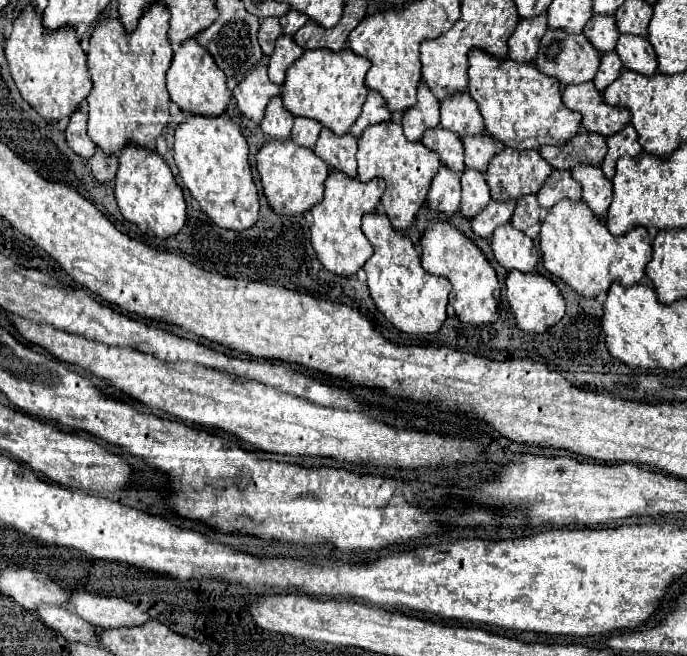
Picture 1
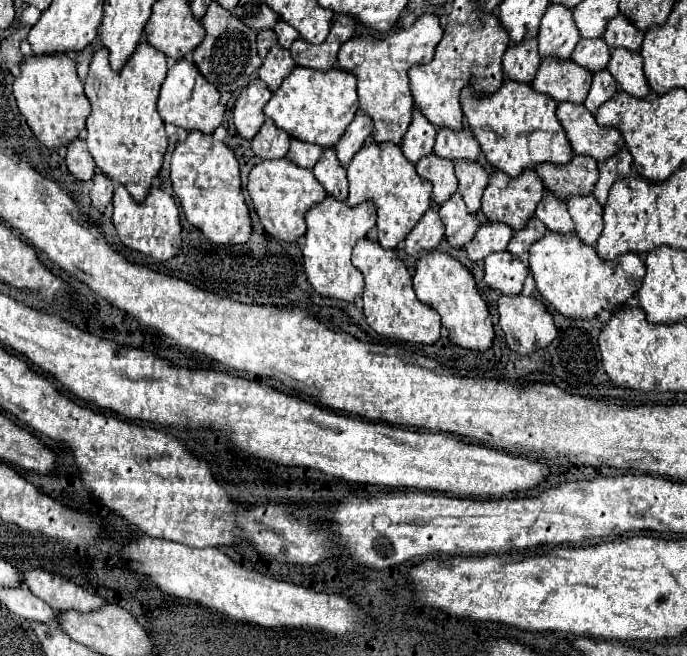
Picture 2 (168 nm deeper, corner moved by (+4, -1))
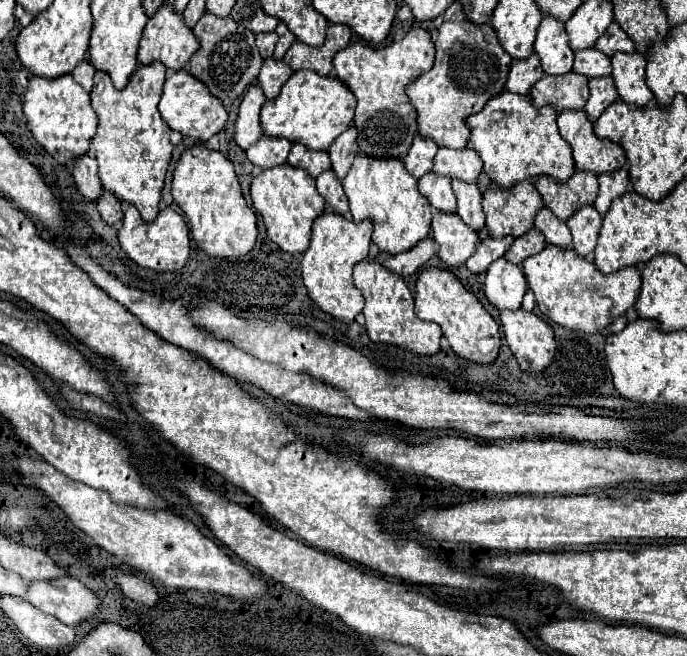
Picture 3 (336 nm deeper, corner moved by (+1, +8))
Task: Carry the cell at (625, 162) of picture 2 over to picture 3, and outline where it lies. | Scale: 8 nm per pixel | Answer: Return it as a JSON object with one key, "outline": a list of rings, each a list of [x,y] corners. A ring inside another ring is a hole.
{"outline":[[[625,168],[617,170],[617,174],[601,174],[599,196],[595,200],[597,212],[603,216],[609,210],[611,202],[627,192],[627,186],[629,186],[629,174],[627,174]]]}

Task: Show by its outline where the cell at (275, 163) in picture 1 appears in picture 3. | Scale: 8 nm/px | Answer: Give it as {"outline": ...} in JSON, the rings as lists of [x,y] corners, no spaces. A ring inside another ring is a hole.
{"outline":[[[289,164],[263,170],[251,184],[251,200],[265,222],[271,242],[275,242],[287,254],[303,254],[307,250],[311,226],[315,218],[325,212],[325,200],[317,194],[313,178],[303,174],[303,170],[293,170]]]}

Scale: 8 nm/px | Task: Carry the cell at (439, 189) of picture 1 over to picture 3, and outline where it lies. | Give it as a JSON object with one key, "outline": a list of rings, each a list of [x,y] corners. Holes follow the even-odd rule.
{"outline":[[[425,238],[425,242],[419,242],[413,250],[409,250],[409,254],[397,254],[393,258],[387,258],[383,260],[381,264],[393,272],[393,274],[399,274],[399,276],[411,276],[415,274],[431,256],[435,254],[435,246],[433,246],[433,238]]]}

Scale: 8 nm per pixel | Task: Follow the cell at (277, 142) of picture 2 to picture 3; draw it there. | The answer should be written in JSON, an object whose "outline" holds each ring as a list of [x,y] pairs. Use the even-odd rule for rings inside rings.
{"outline":[[[261,138],[255,146],[247,150],[247,160],[263,170],[275,168],[287,162],[287,154],[291,150],[291,142],[285,138]]]}

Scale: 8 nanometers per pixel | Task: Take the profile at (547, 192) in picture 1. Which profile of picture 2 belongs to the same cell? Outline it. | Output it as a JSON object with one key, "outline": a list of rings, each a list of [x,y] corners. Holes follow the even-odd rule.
{"outline":[[[546,191],[542,201],[536,207],[536,217],[550,229],[550,231],[574,231],[574,221],[570,219],[568,205],[564,199],[558,199],[552,191]]]}

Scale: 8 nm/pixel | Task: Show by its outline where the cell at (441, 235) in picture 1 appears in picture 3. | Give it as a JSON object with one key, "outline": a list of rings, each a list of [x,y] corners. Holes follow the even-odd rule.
{"outline":[[[427,268],[419,274],[417,296],[415,296],[415,314],[425,322],[435,322],[441,326],[443,336],[447,338],[451,350],[463,360],[475,364],[493,364],[499,348],[501,336],[497,322],[481,306],[481,302],[449,272],[441,268]]]}

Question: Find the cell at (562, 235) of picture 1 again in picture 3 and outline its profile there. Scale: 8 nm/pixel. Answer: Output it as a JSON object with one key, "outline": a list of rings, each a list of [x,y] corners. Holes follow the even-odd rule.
{"outline":[[[545,246],[541,254],[523,262],[523,274],[543,316],[567,330],[581,330],[585,334],[597,334],[615,318],[625,314],[627,308],[635,304],[641,288],[641,274],[637,266],[633,266],[633,270],[621,270],[605,276],[587,258],[577,258],[571,248],[553,250],[553,246]]]}

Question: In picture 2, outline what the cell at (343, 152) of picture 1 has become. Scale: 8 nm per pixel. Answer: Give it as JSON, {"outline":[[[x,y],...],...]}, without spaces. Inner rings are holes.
{"outline":[[[326,147],[318,163],[314,165],[314,175],[316,179],[324,185],[328,195],[346,201],[348,199],[348,177],[344,165],[338,161],[334,147]]]}

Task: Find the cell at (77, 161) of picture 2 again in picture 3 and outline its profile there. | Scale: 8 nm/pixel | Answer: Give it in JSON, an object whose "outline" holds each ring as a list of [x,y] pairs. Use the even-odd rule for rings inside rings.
{"outline":[[[93,156],[79,158],[73,166],[73,178],[77,190],[89,200],[95,202],[101,196],[101,182],[97,182],[97,160]]]}

